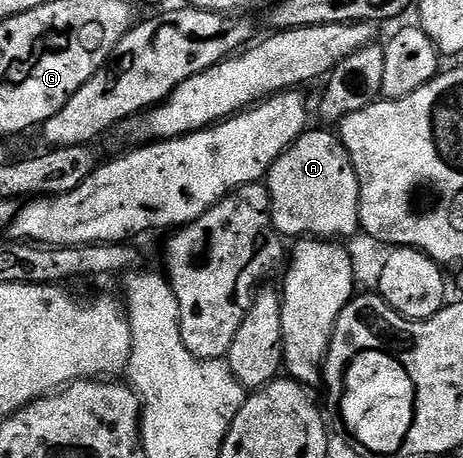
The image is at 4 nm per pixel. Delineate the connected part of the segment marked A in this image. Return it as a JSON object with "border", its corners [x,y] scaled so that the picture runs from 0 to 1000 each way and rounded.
{"border":[[[663,282],[581,369],[581,476],[600,515],[726,524],[728,513],[773,511],[780,493],[780,424],[758,343],[717,284]]]}

